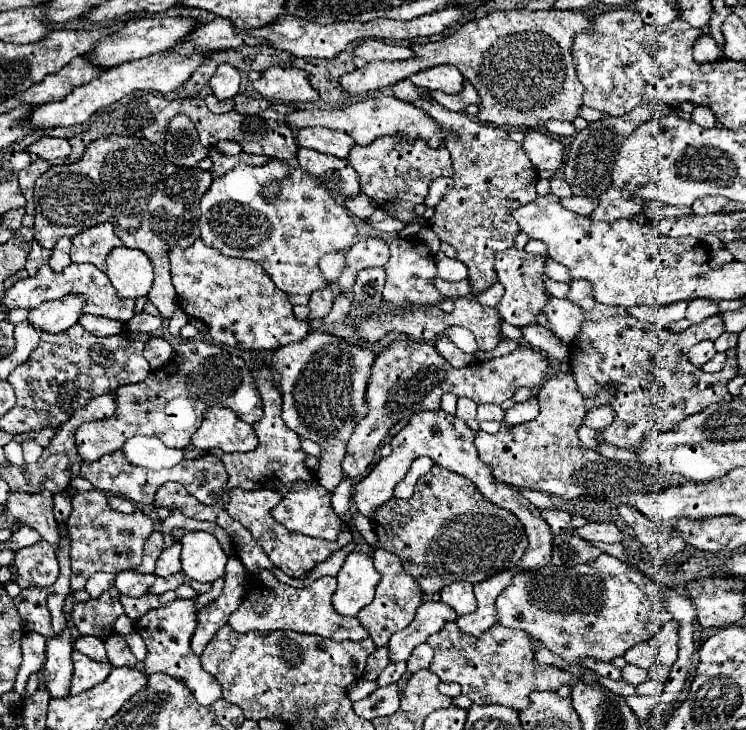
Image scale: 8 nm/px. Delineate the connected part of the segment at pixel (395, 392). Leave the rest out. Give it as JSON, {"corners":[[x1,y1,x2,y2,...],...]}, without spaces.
{"corners":[[396,341,386,347,372,365,372,377,368,383,366,403,368,415,356,425,354,435,348,441,346,457,342,461,342,471,346,477,362,477,372,465,374,453,380,441,388,435,388,431,398,423,406,421,410,413,418,413,418,409,438,409,440,397,444,393,454,393,456,397,468,397,474,403,496,403,510,399,514,389,518,387,540,387,548,377,546,357,532,347,518,347,516,351,496,357,484,363,472,363,468,367,454,369,438,351,428,343,416,341]]}

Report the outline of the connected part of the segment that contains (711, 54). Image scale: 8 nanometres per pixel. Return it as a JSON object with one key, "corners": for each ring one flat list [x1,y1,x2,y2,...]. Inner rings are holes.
{"corners":[[700,35,700,39,694,45,694,59,696,61,718,61,722,57,720,47,710,35]]}

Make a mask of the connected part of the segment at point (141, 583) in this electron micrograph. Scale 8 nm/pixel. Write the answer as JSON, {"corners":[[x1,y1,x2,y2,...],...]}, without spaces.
{"corners":[[124,571,124,573,118,573,114,587,118,589,120,595,142,597,150,591,154,581,156,581,154,575,140,575,136,571]]}

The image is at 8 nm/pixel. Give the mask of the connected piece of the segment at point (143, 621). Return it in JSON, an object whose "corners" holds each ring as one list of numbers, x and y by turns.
{"corners":[[178,599,174,603,166,603,158,609,144,613,134,621,134,629,140,633,148,647,148,655,142,663,146,675,166,673,178,681,184,681,184,685,194,693,200,705,212,705,214,701,222,699,220,683,202,669,200,657,196,657,188,645,188,641,192,639,192,629,196,629,196,611,192,599]]}

